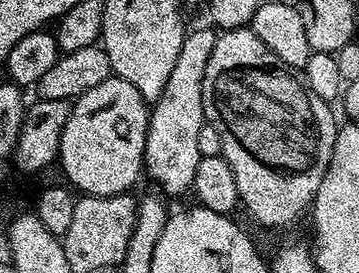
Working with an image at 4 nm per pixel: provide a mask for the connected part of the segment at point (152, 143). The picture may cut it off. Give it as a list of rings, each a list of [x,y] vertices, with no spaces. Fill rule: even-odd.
[[[190,28],[183,39],[183,47],[179,47],[179,56],[175,58],[175,67],[167,79],[167,87],[163,87],[163,95],[152,102],[149,114],[149,130],[145,140],[144,176],[161,184],[160,192],[166,198],[177,197],[180,193],[188,194],[193,188],[195,167],[199,167],[199,127],[206,125],[205,112],[203,111],[203,75],[207,71],[207,59],[211,59],[211,47],[215,47],[217,33],[212,28]]]

